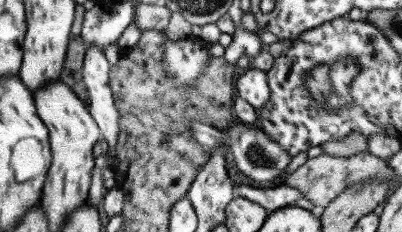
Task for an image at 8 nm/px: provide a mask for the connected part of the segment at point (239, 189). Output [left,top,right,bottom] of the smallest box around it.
[235,184,304,212]

